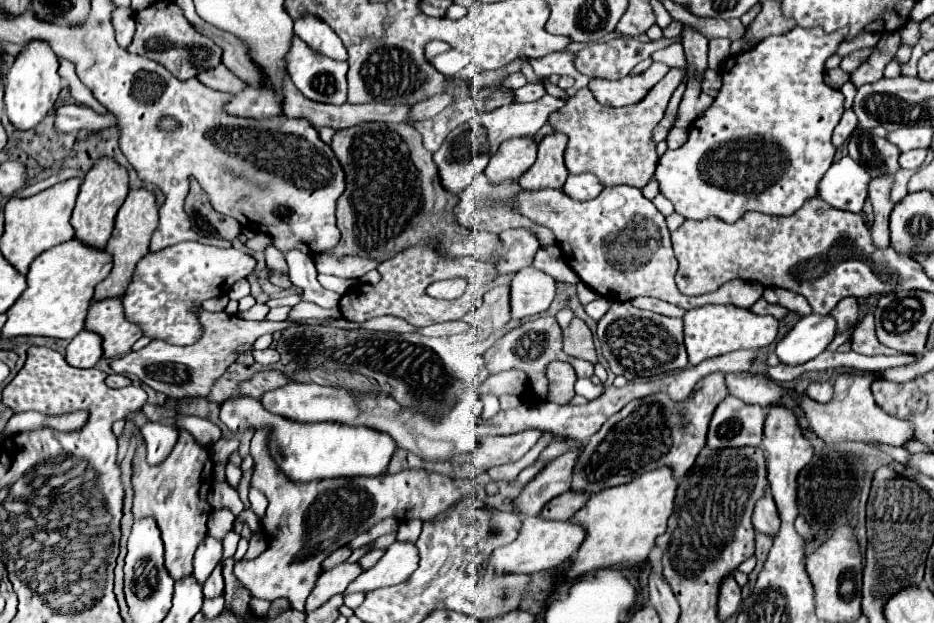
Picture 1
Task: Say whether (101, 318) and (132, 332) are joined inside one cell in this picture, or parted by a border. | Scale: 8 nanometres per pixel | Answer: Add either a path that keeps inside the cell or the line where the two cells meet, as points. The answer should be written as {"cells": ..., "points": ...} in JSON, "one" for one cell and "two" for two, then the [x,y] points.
{"cells":"one","points":[[122,335]]}

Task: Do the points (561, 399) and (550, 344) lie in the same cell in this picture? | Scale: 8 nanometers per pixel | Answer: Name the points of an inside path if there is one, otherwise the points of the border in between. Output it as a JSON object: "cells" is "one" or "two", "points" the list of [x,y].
{"cells":"two","points":[[547,377],[546,370],[548,365],[552,361],[563,361],[569,363],[574,368],[577,378]]}

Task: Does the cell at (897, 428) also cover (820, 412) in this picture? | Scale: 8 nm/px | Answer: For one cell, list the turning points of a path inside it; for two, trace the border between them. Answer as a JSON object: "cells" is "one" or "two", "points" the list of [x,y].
{"cells":"one","points":[[857,416]]}

